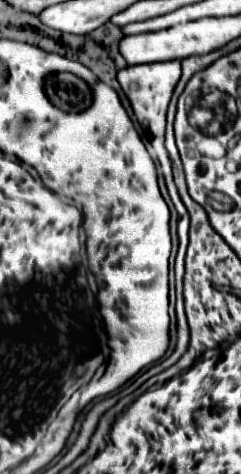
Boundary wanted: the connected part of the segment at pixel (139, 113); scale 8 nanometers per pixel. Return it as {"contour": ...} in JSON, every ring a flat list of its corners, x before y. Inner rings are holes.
{"contour":[[179,61,133,65,133,67,125,67,119,71,117,79,121,83,121,89,127,95,127,99,131,101,133,113,149,137,165,137,167,107,169,107,169,101,171,101,171,95,173,95,173,89,175,89,179,77,181,77]]}

